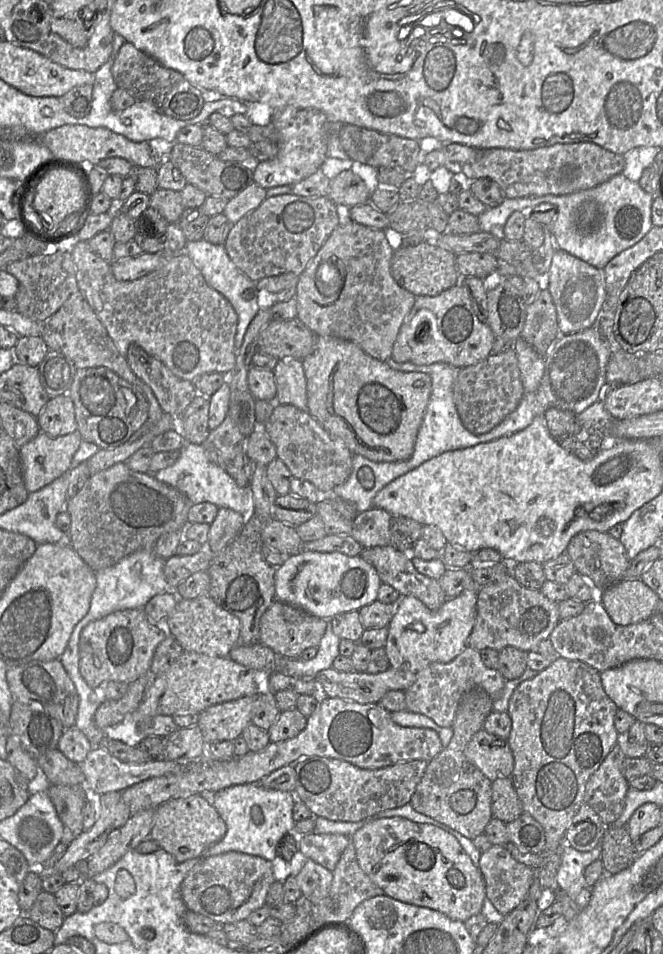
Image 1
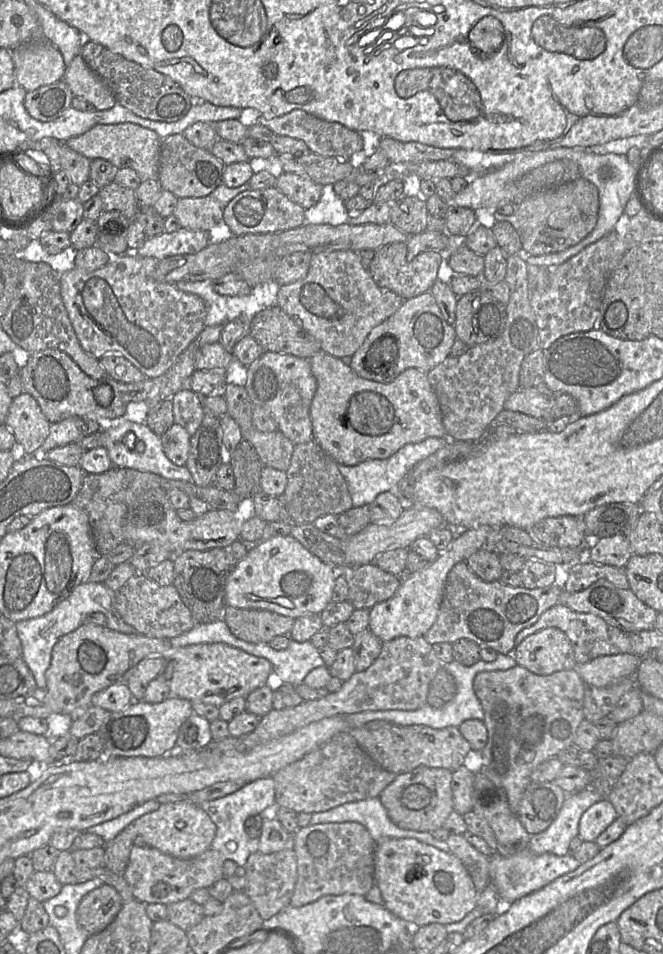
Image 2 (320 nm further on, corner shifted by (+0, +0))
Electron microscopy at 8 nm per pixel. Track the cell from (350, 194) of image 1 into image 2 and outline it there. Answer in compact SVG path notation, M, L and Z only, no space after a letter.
M280 173L275 187L304 209L313 207L322 194L322 185L295 173Z

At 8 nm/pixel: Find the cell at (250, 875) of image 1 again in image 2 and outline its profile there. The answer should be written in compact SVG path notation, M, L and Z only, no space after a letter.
M133 845L123 875L136 900L145 904L169 905L188 899L194 890L208 888L222 879L223 865L226 860L222 853L212 848L193 858L180 859L153 847L137 847Z

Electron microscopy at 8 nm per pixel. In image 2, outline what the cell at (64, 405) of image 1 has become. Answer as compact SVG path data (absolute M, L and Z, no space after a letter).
M22 393L13 398L5 426L14 434L21 454L38 454L50 432L51 423L30 394Z

